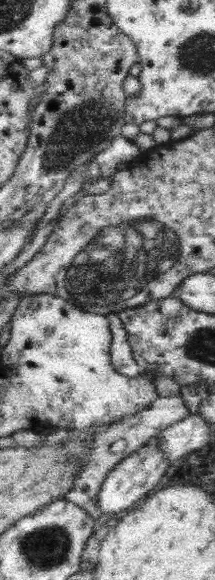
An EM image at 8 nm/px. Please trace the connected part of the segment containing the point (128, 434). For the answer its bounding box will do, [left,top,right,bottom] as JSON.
[64,394,191,520]

